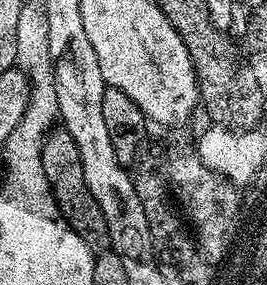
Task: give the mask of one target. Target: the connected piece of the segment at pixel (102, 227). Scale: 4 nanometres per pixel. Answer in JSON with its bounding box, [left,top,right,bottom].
[41,130,109,254]

